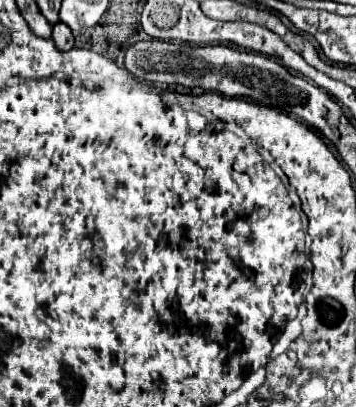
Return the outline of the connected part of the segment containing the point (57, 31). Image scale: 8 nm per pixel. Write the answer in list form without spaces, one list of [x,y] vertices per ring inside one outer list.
[[[57,23],[53,27],[53,41],[55,41],[55,47],[59,51],[73,49],[73,33],[71,33],[71,29],[67,29],[63,23]]]

